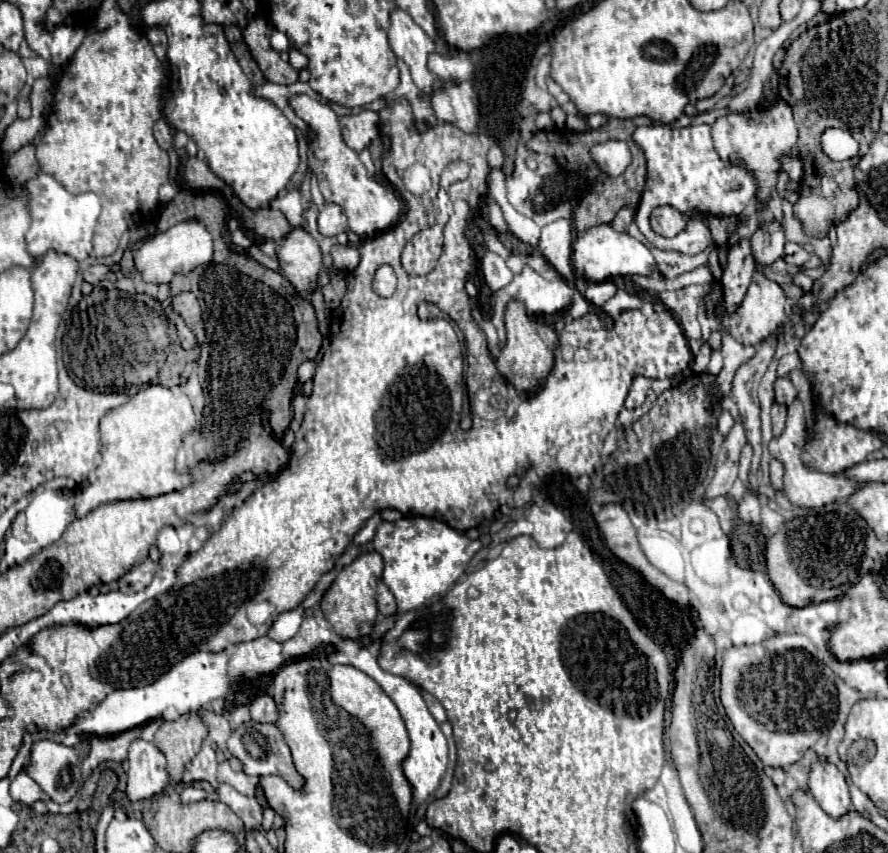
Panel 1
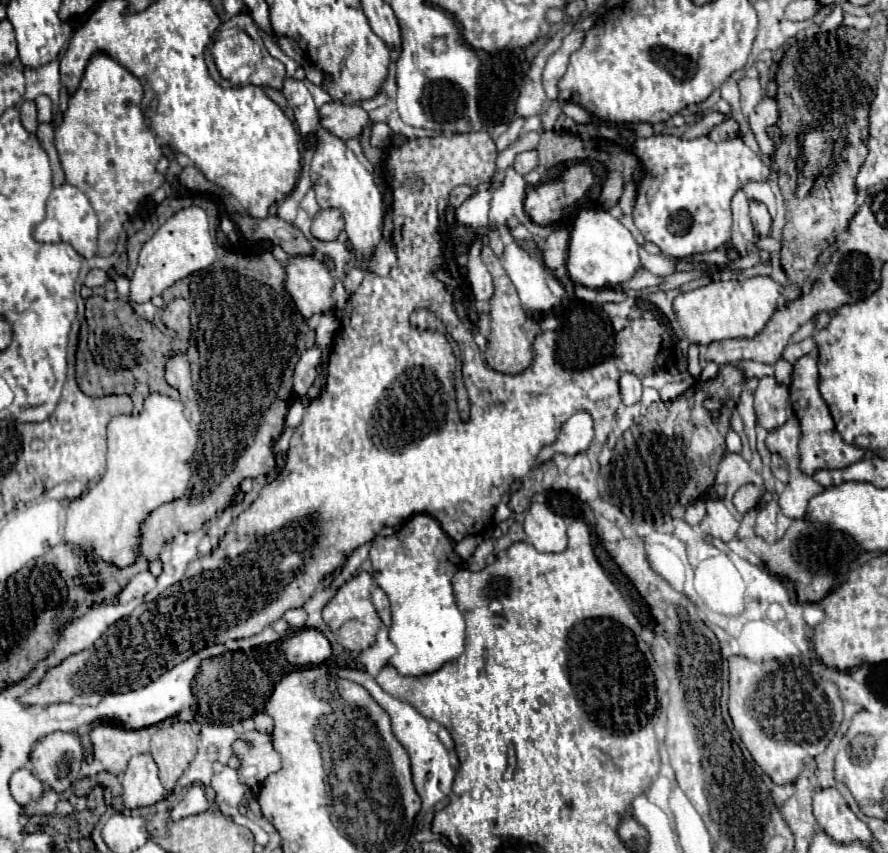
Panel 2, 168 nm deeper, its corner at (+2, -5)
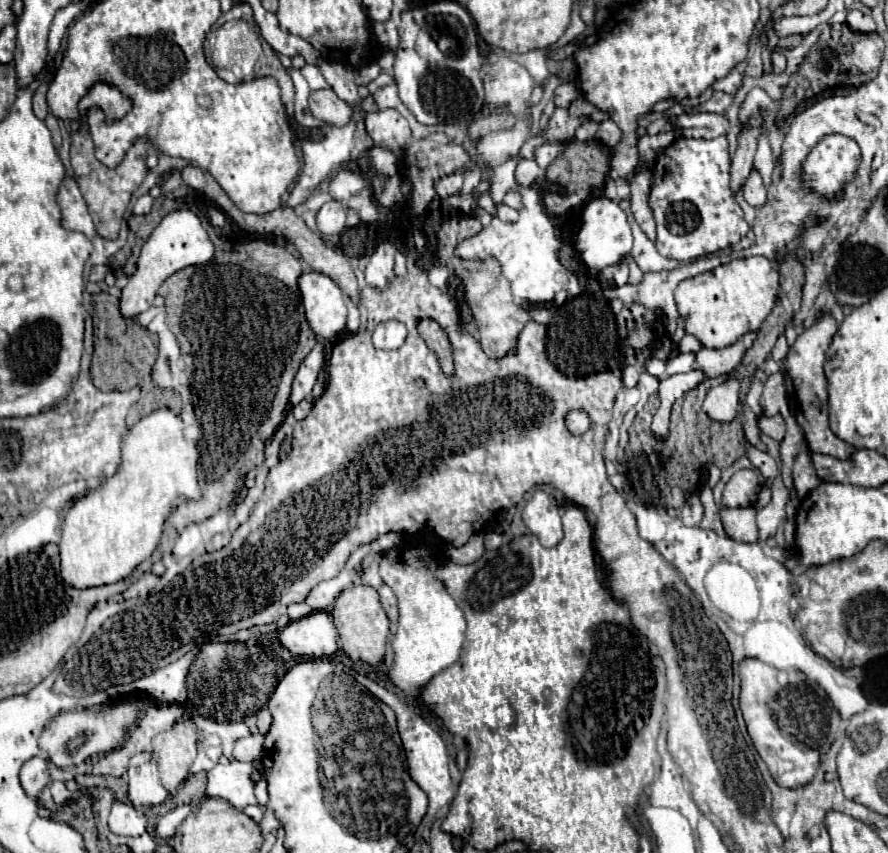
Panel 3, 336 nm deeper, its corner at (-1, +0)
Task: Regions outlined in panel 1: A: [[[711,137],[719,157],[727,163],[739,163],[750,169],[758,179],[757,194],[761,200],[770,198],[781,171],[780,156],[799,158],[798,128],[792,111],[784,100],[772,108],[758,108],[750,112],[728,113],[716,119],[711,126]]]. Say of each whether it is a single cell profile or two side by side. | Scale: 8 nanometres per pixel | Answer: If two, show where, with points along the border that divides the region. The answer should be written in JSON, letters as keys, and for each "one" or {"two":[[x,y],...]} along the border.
{"A":"one"}

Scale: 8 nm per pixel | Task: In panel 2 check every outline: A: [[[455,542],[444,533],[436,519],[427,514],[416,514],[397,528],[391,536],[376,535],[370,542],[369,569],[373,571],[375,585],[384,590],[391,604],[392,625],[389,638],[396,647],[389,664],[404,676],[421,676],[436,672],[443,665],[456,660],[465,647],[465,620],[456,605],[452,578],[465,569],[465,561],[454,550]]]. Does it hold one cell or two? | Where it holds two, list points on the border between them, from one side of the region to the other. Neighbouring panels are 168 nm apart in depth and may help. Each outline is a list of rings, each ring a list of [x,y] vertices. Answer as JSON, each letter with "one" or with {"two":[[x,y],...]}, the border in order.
{"A":"one"}

